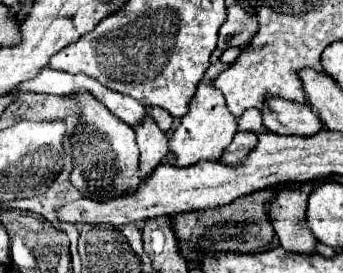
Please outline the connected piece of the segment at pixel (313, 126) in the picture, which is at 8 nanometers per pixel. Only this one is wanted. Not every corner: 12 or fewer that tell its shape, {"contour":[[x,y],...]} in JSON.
{"contour":[[267,97],[265,129],[309,137],[323,129],[309,105]]}

